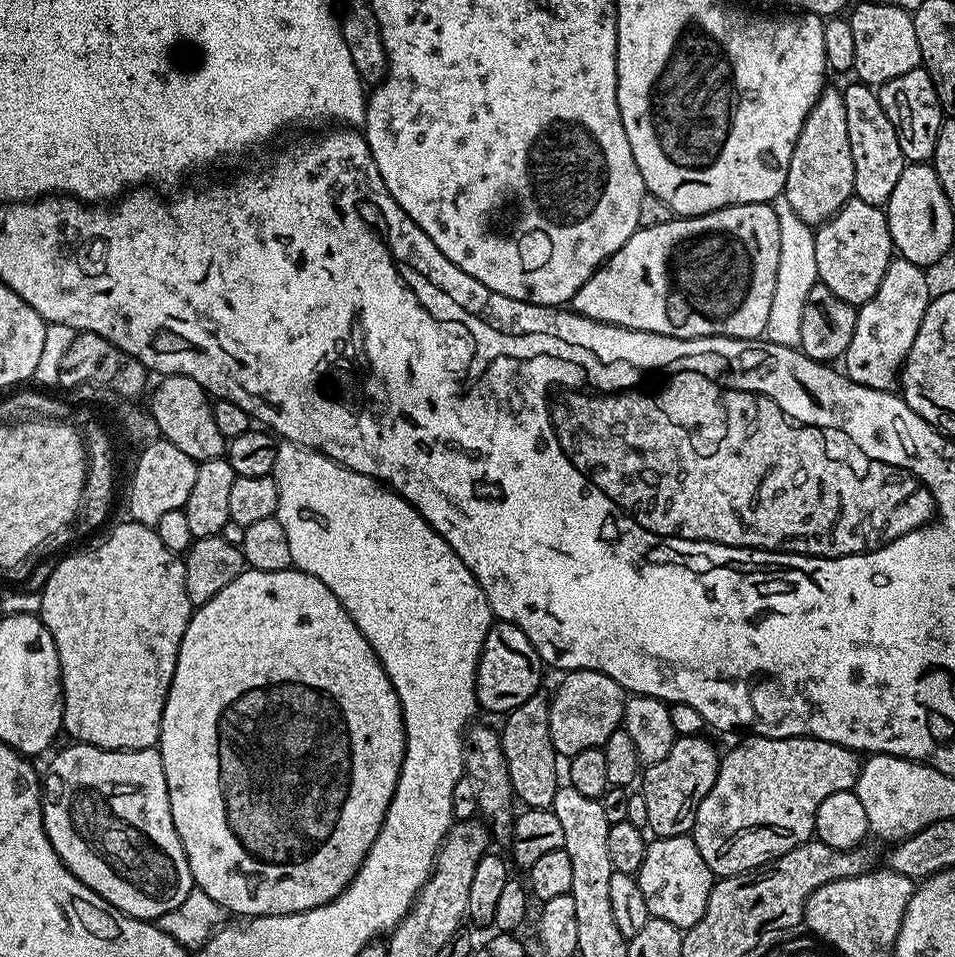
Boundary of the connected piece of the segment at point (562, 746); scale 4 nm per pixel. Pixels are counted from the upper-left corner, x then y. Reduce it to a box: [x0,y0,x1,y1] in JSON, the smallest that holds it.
[548,670,626,758]

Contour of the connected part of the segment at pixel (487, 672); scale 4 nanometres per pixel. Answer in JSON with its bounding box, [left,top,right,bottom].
[476,620,546,714]

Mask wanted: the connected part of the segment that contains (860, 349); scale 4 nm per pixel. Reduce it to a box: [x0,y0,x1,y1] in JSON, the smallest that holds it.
[842,259,934,391]

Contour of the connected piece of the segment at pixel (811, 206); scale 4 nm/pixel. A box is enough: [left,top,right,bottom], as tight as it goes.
[783,87,854,226]

